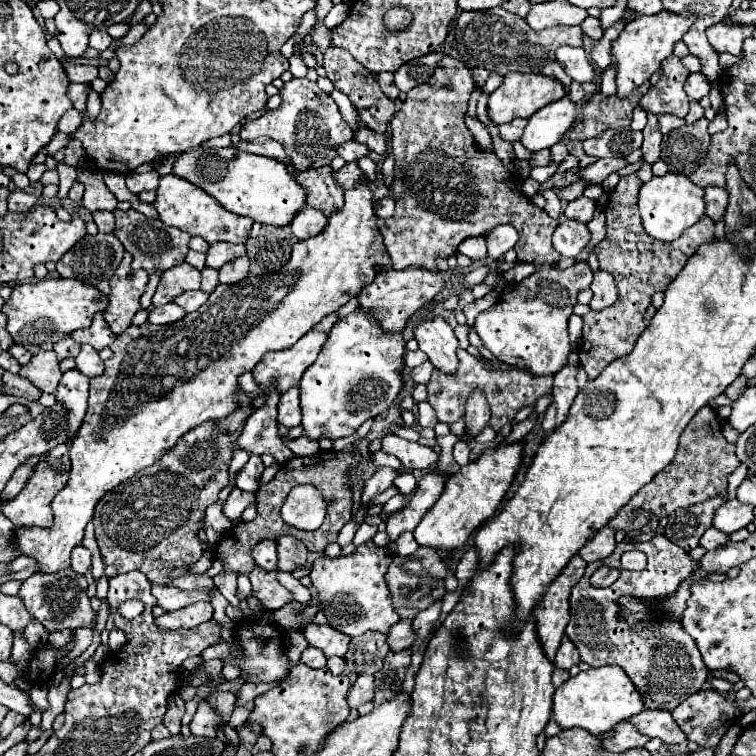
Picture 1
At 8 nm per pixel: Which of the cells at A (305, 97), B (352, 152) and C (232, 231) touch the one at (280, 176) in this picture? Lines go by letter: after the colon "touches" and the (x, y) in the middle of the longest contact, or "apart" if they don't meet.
A: touches (291, 169)
B: apart
C: touches (212, 197)

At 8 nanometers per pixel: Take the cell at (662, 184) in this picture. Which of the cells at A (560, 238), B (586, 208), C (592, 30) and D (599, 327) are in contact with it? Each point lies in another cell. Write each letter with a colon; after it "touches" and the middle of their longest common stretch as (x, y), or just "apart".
A: apart
B: apart
C: apart
D: touches (654, 237)

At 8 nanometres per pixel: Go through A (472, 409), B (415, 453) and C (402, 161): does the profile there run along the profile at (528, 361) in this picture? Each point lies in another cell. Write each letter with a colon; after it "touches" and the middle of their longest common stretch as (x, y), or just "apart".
A: apart
B: apart
C: touches (546, 264)

